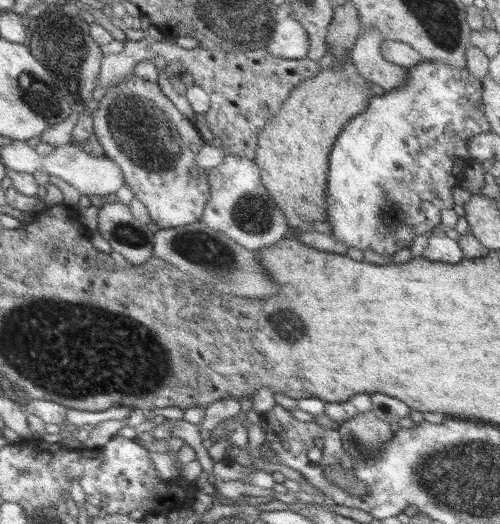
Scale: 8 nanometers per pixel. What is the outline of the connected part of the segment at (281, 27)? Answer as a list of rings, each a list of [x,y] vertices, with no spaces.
[[[288,16],[283,21],[277,21],[265,48],[282,59],[304,59],[309,47],[306,30],[292,16]]]

